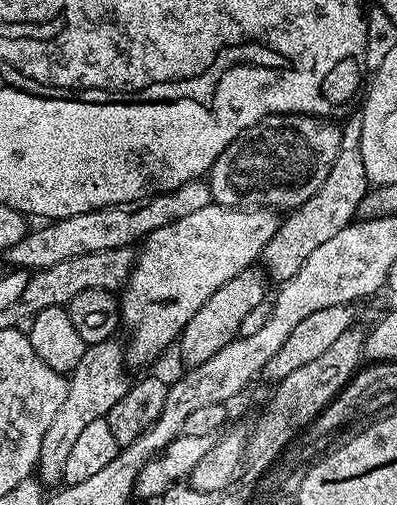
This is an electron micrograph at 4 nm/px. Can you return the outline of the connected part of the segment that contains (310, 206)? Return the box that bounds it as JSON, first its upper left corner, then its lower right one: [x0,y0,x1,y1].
[261,115,369,283]

